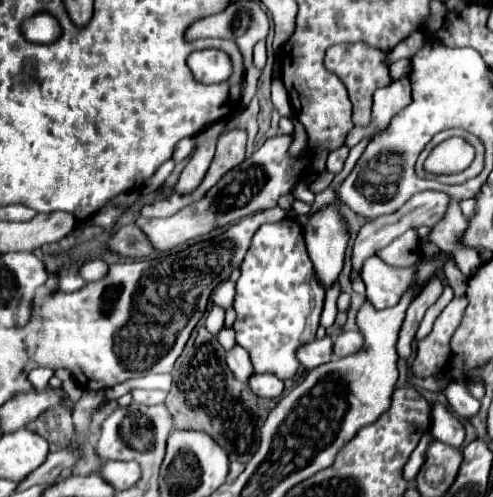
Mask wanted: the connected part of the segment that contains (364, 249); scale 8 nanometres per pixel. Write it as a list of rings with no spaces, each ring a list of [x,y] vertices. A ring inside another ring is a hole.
[[[423,191],[423,193],[417,193],[413,195],[401,209],[397,209],[395,213],[391,215],[385,215],[385,217],[377,217],[373,221],[367,221],[357,239],[355,239],[355,245],[353,245],[353,275],[351,279],[357,275],[357,271],[361,269],[363,265],[363,259],[375,255],[379,249],[383,249],[385,245],[389,245],[395,237],[403,235],[407,229],[417,229],[417,227],[433,227],[445,213],[445,207],[447,207],[447,201],[449,197],[445,193],[439,193],[439,191]]]

